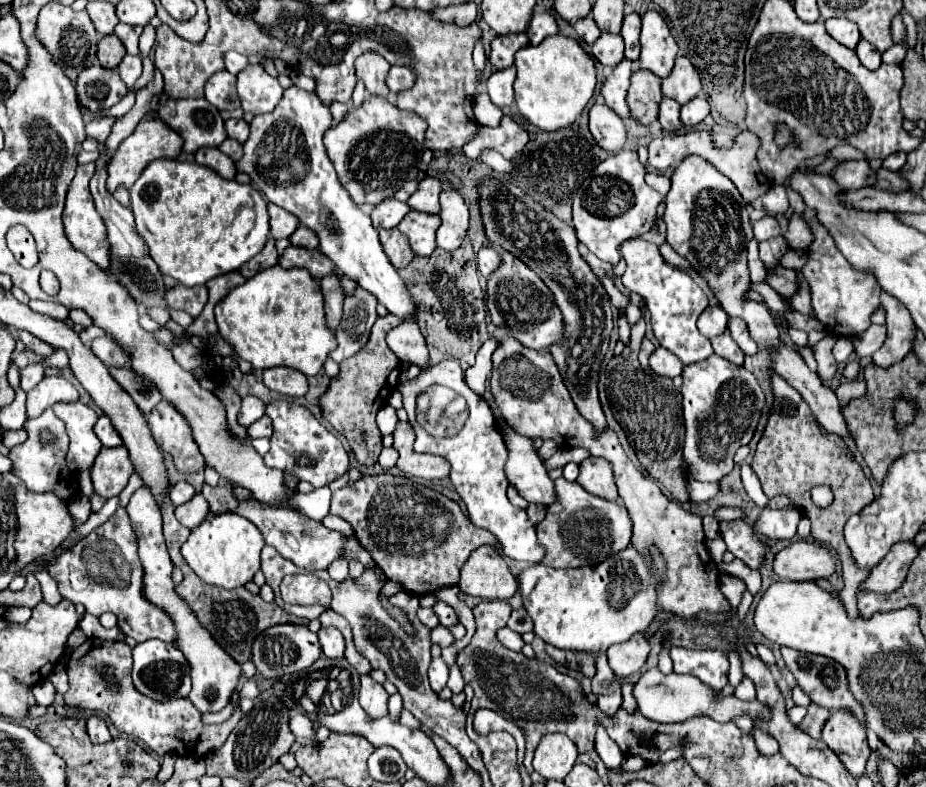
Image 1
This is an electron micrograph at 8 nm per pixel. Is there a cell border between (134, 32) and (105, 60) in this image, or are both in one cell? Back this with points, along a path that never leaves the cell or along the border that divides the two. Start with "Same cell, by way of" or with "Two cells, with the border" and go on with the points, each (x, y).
Two cells, with the border (114, 33), (119, 37), (119, 40), (121, 40), (121, 42), (123, 43), (124, 49), (126, 49), (126, 54)

